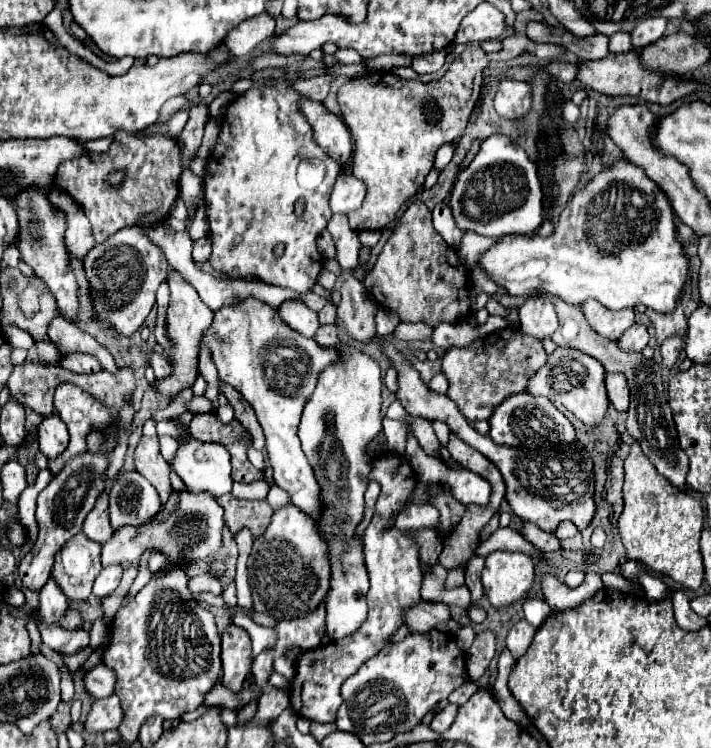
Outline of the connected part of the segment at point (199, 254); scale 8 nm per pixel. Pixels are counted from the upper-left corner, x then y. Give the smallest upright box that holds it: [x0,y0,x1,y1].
[194,238,212,262]

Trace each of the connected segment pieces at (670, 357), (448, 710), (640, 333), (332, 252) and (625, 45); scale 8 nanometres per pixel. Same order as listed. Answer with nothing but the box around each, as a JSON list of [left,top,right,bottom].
[[662,338,684,366],[430,704,458,732],[618,324,650,352],[318,232,336,258],[610,32,632,52]]

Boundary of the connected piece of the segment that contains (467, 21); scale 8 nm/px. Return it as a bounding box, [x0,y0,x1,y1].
[454,2,506,44]

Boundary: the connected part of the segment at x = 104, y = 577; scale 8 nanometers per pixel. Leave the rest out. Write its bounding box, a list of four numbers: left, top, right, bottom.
[92,564,122,598]

